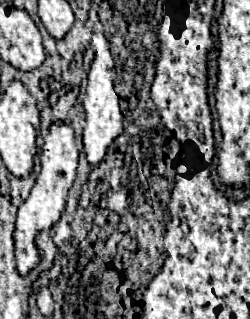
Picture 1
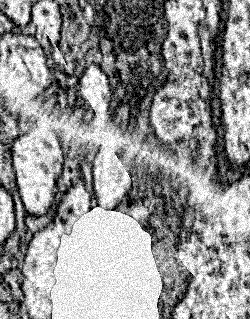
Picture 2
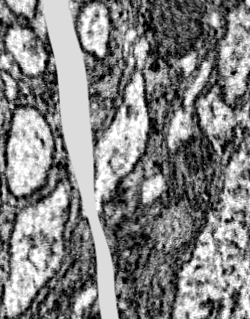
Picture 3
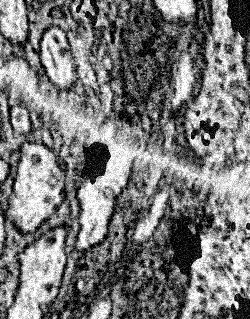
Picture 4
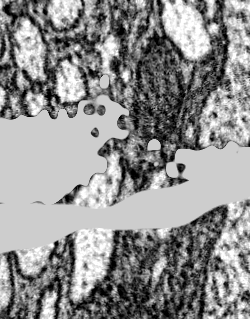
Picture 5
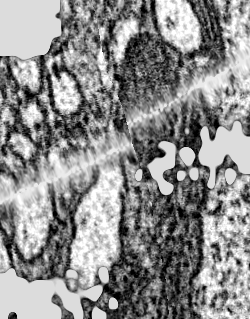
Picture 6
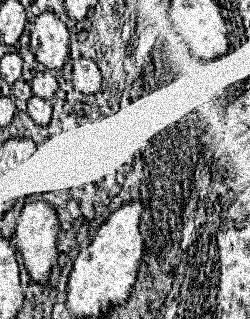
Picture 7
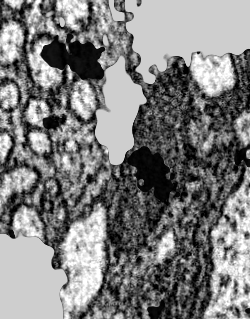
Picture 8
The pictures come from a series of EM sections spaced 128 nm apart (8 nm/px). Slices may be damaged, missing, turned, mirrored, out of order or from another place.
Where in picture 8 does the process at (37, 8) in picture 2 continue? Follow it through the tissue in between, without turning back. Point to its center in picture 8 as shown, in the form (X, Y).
(83, 102)

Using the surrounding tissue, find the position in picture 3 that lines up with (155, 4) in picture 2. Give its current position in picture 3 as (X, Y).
(204, 1)

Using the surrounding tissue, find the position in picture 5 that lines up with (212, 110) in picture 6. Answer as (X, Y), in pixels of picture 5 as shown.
(211, 132)

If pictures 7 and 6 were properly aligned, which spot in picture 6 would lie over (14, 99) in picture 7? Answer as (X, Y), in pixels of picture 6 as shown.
(0, 142)

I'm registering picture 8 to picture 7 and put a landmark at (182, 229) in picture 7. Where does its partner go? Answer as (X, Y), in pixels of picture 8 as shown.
(162, 212)

